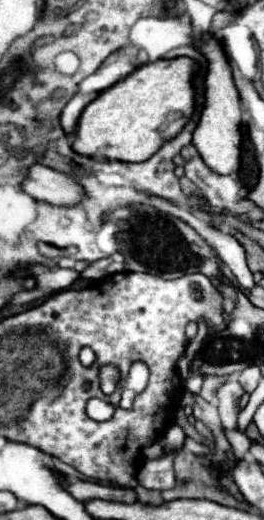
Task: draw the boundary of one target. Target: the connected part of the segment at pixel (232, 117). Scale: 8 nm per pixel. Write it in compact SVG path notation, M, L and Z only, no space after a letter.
M204 36L204 44L198 46L202 54L208 58L208 74L206 74L206 102L200 116L200 122L194 130L192 144L200 152L204 164L214 174L236 174L240 170L240 144L242 144L242 132L240 132L240 120L242 120L242 108L240 108L240 96L234 86L232 68L220 48L220 44L212 36Z

